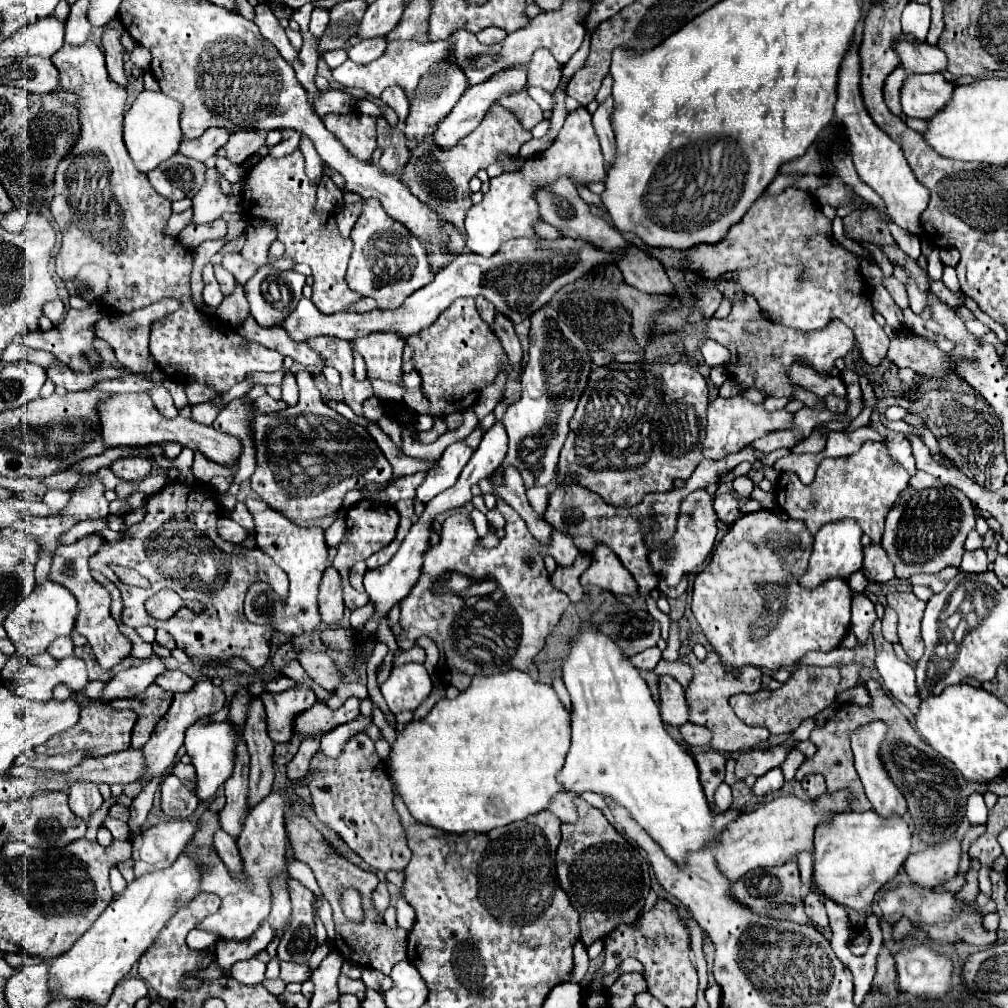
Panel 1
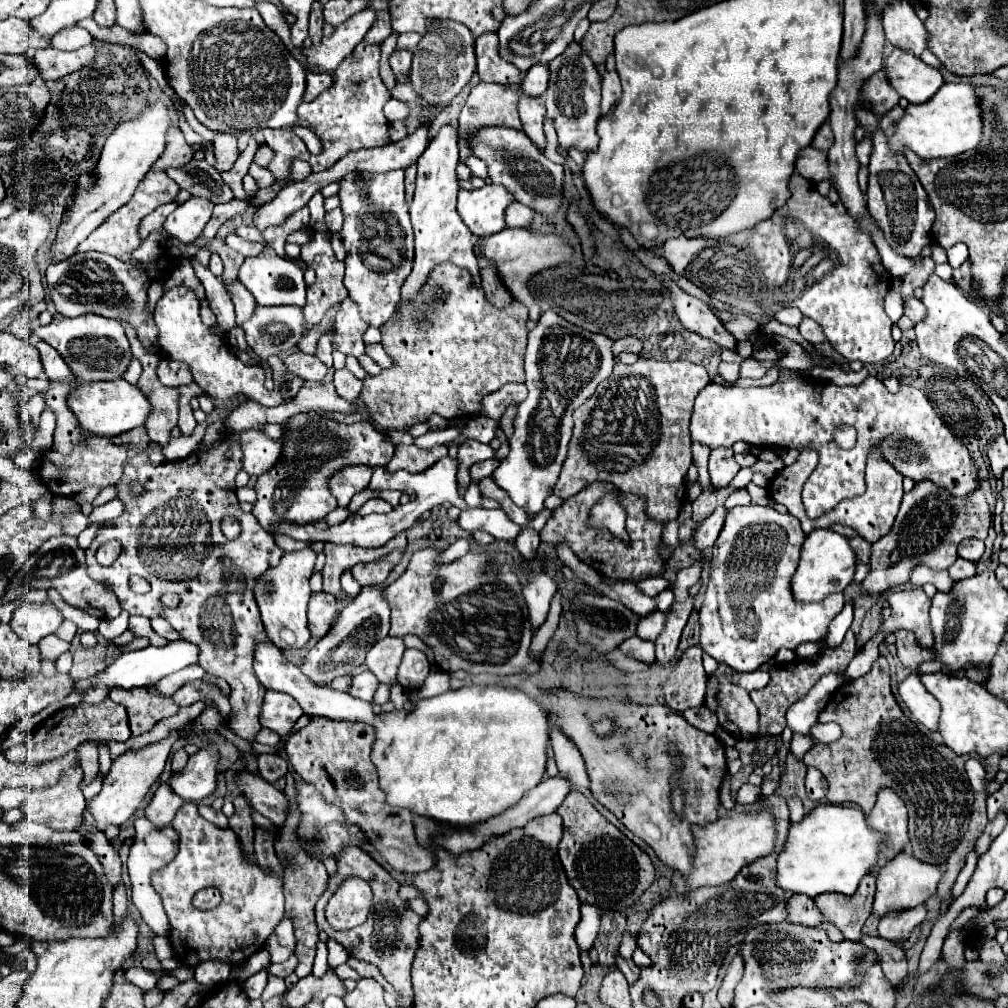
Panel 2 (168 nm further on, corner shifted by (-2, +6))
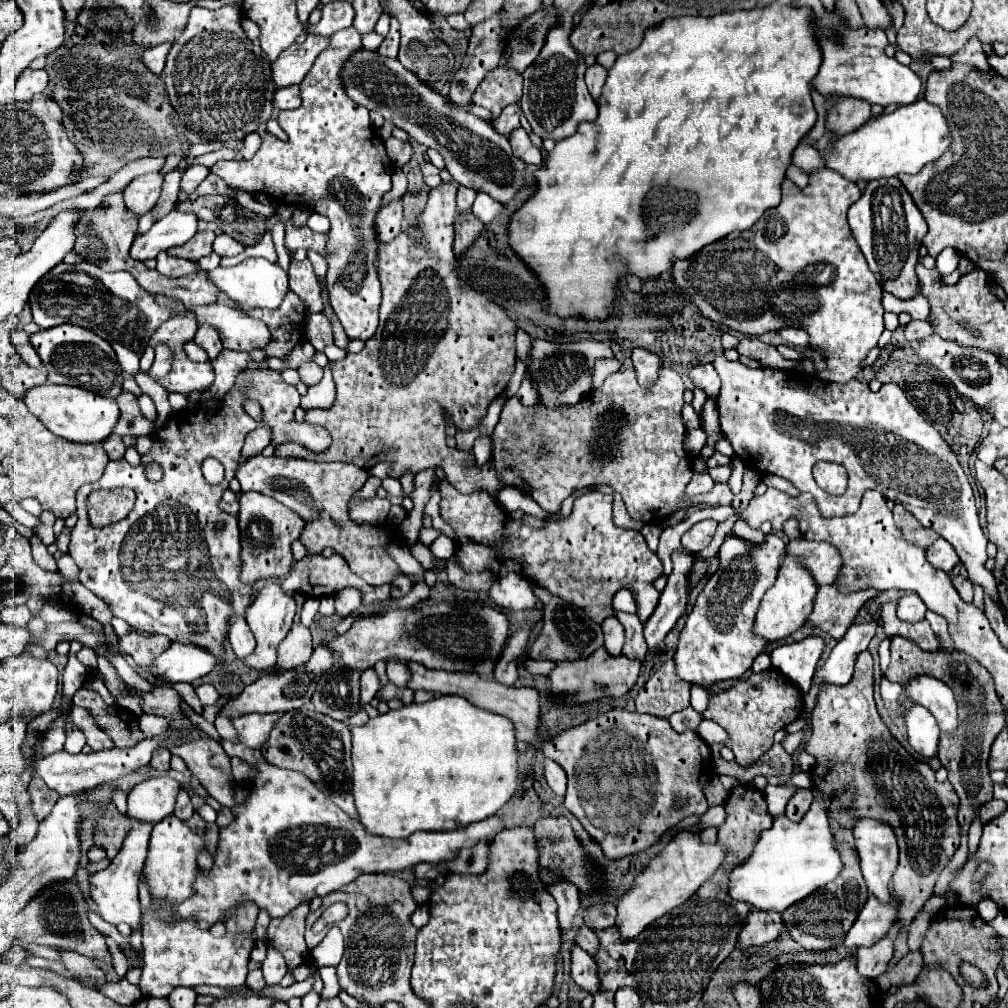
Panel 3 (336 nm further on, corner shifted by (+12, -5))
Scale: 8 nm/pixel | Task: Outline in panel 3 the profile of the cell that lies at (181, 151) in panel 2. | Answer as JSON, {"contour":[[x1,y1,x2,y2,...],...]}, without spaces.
{"contour":[[148,173,148,175,140,175,136,179,130,181,130,185,124,191,124,203,126,207,136,213,138,217,148,213,158,197,160,197,160,189,164,183,164,175,162,173]]}

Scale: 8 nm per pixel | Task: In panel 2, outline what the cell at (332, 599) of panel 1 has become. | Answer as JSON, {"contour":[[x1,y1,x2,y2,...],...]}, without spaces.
{"contour":[[326,592,312,594,308,604,308,626,312,638,322,638,330,630,334,616,338,614,338,602]]}

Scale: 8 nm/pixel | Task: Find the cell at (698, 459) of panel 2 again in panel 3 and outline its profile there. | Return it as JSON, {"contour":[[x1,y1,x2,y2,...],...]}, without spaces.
{"contour":[[701,428,688,430,684,441,684,449,688,454,696,456,706,443,706,435]]}

